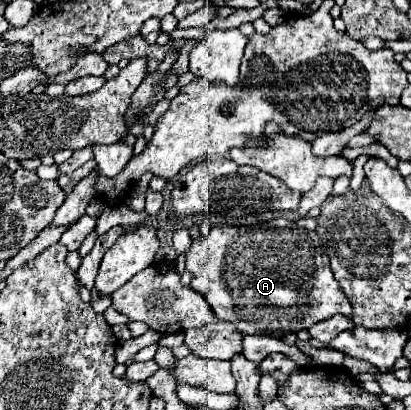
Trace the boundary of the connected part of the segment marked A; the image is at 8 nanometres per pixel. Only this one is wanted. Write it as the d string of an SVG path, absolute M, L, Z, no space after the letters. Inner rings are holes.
M279 215L257 225L213 225L207 237L193 239L187 249L187 271L193 273L191 287L201 293L219 321L233 321L245 335L271 335L281 339L285 333L309 329L313 323L333 317L333 313L351 313L351 303L335 281L329 257L315 231L297 227L295 221Z

